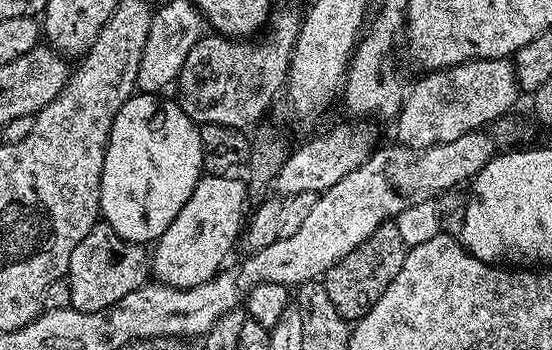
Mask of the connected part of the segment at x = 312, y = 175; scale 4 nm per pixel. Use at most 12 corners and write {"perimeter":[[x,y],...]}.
{"perimeter":[[339,123],[292,150],[273,187],[322,193],[376,150],[371,127]]}

